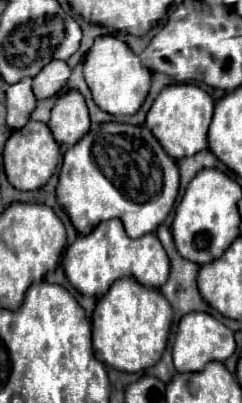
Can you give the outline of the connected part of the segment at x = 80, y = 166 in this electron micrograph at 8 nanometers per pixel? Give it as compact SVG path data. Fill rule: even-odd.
M103 123L103 125L97 125L79 143L75 143L73 147L69 147L67 153L65 153L65 157L63 157L63 165L61 165L61 173L59 173L59 183L57 183L57 201L67 211L69 219L71 219L73 227L79 231L79 235L89 235L101 221L107 221L107 219L113 219L113 217L117 217L117 219L123 221L125 231L129 233L129 237L141 237L145 233L153 233L165 221L165 217L169 215L169 211L173 209L177 193L179 193L179 171L177 171L175 159L171 159L163 151L163 147L159 145L159 141L153 137L153 133L145 125L127 125L127 123Z

